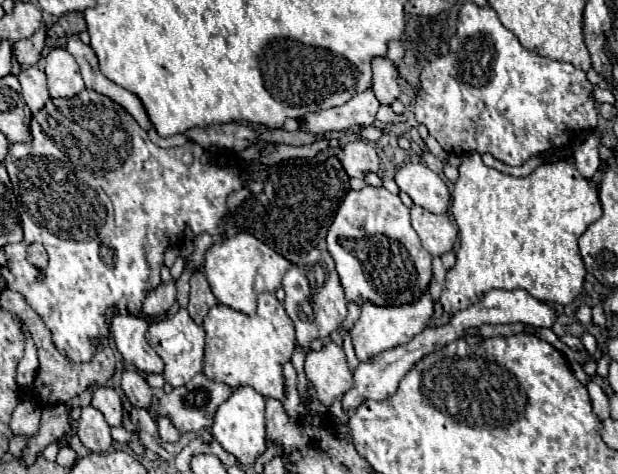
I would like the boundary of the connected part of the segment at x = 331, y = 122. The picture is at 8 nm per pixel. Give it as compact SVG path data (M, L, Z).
M366 89L342 107L332 107L326 111L310 113L300 119L300 129L318 135L326 131L344 131L350 127L368 127L374 123L380 103L372 89Z

